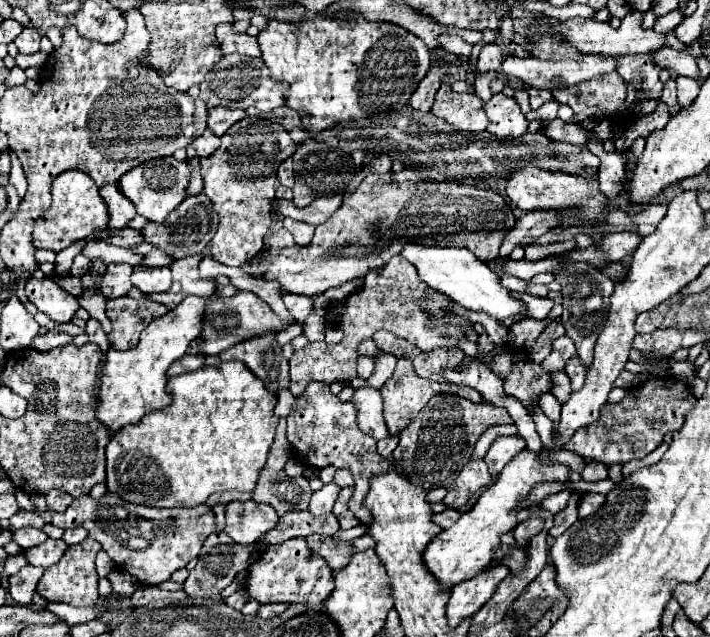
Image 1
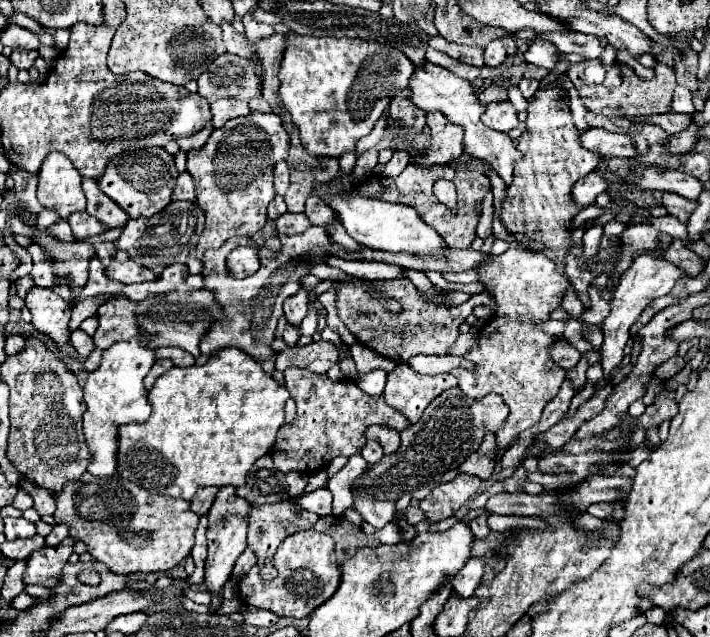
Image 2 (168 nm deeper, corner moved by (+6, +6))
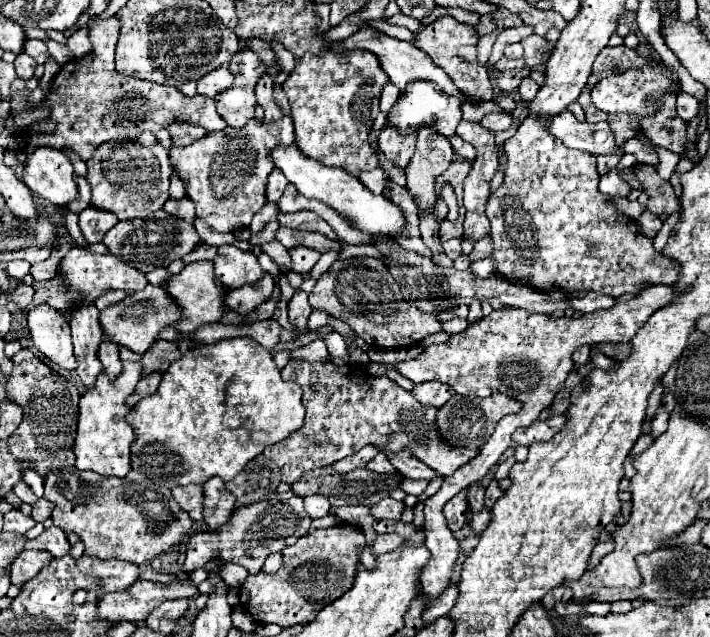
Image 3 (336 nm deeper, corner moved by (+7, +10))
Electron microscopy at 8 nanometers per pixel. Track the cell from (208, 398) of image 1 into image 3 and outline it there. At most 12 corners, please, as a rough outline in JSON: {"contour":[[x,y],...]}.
{"contour":[[236,337],[188,352],[126,416],[132,470],[228,482],[304,420]]}

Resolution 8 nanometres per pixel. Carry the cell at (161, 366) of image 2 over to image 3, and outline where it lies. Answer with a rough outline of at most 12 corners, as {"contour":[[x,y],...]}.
{"contour":[[160,372],[142,376],[128,404],[154,394],[160,384]]}

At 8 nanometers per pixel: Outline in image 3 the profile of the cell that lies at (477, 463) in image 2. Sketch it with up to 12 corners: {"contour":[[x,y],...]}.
{"contour":[[290,360],[304,424],[264,456],[282,482],[408,446],[438,474],[478,450],[436,436],[436,408],[360,366]]}

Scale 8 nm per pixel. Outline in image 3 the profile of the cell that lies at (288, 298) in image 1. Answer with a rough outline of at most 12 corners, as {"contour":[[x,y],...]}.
{"contour":[[298,288],[288,302],[288,318],[306,330],[312,312],[308,294]]}

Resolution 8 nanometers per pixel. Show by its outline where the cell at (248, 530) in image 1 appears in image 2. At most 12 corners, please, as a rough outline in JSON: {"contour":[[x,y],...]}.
{"contour":[[219,488],[207,514],[209,612],[245,550],[249,504]]}

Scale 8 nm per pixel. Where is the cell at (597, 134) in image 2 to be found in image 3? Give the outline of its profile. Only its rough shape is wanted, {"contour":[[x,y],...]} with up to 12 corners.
{"contour":[[636,138],[626,140],[622,150],[640,164],[658,164],[656,152]]}

